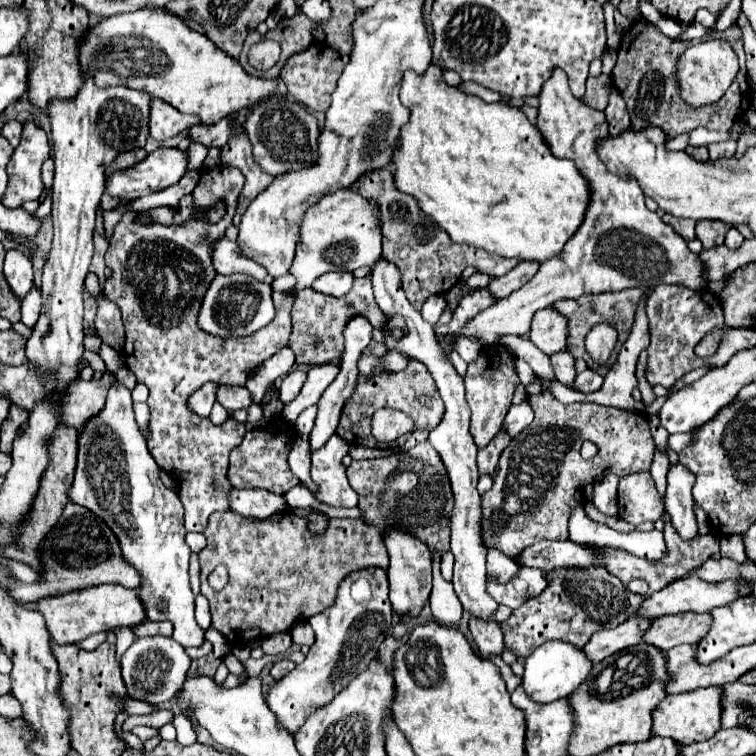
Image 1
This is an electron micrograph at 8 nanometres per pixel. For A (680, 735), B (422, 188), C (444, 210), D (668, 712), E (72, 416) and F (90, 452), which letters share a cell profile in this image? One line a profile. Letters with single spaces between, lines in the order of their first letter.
A D
B C
E
F

